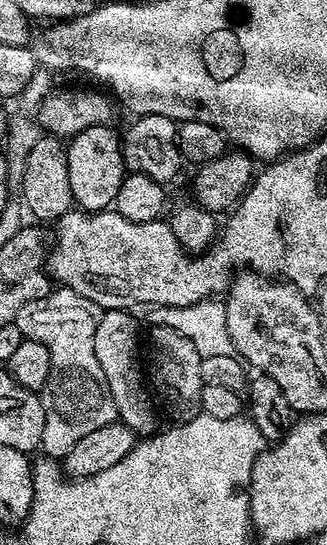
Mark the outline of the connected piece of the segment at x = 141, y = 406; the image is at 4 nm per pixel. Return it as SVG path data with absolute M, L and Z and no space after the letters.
M122 308L106 309L97 322L97 334L93 334L93 354L97 354L97 362L101 362L101 370L109 382L109 390L117 406L118 423L129 426L136 437L147 438L160 424L155 417L156 405L152 393L145 383L144 373L143 376L139 373L139 364L135 361L135 339L139 336L139 324L131 316L134 315Z

